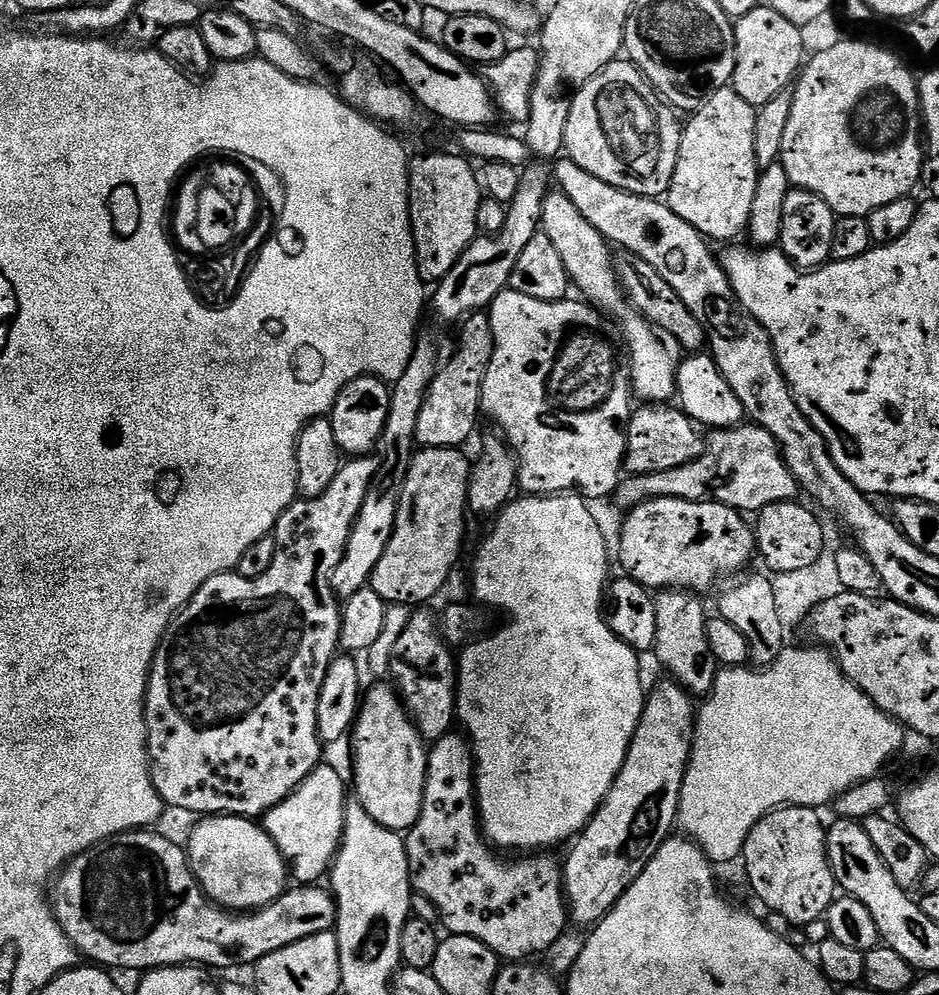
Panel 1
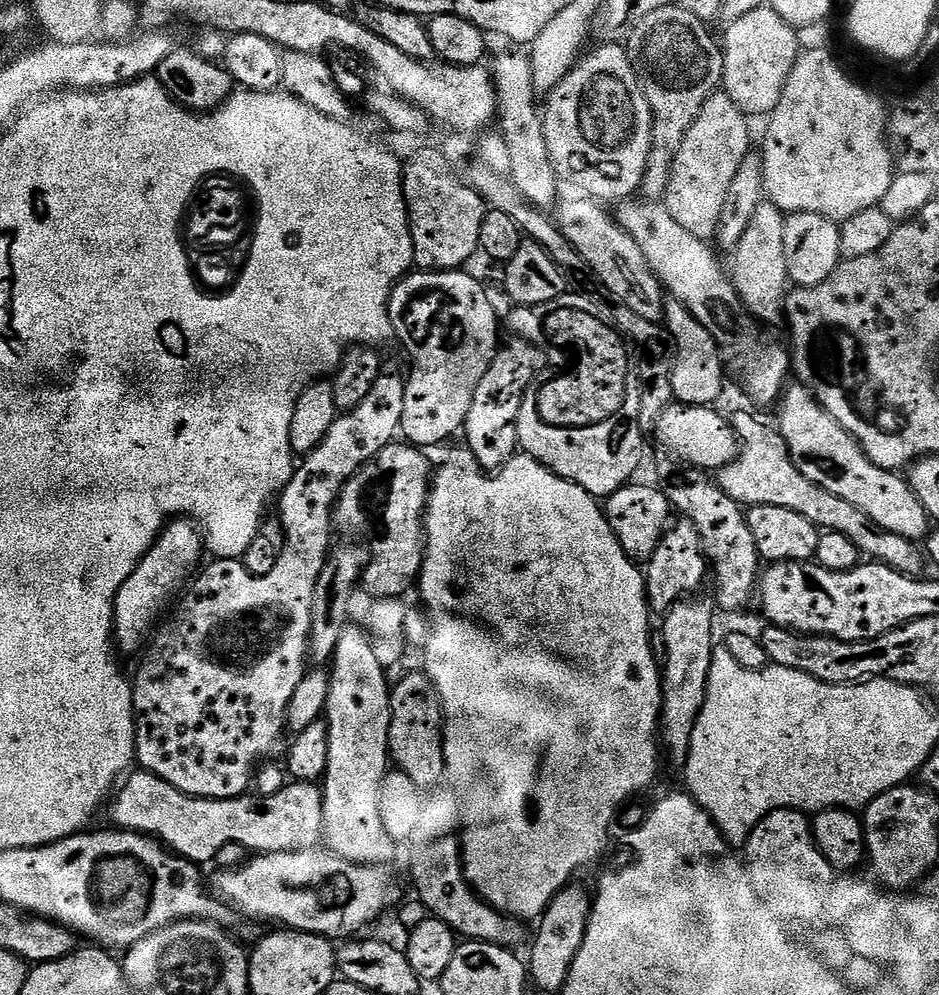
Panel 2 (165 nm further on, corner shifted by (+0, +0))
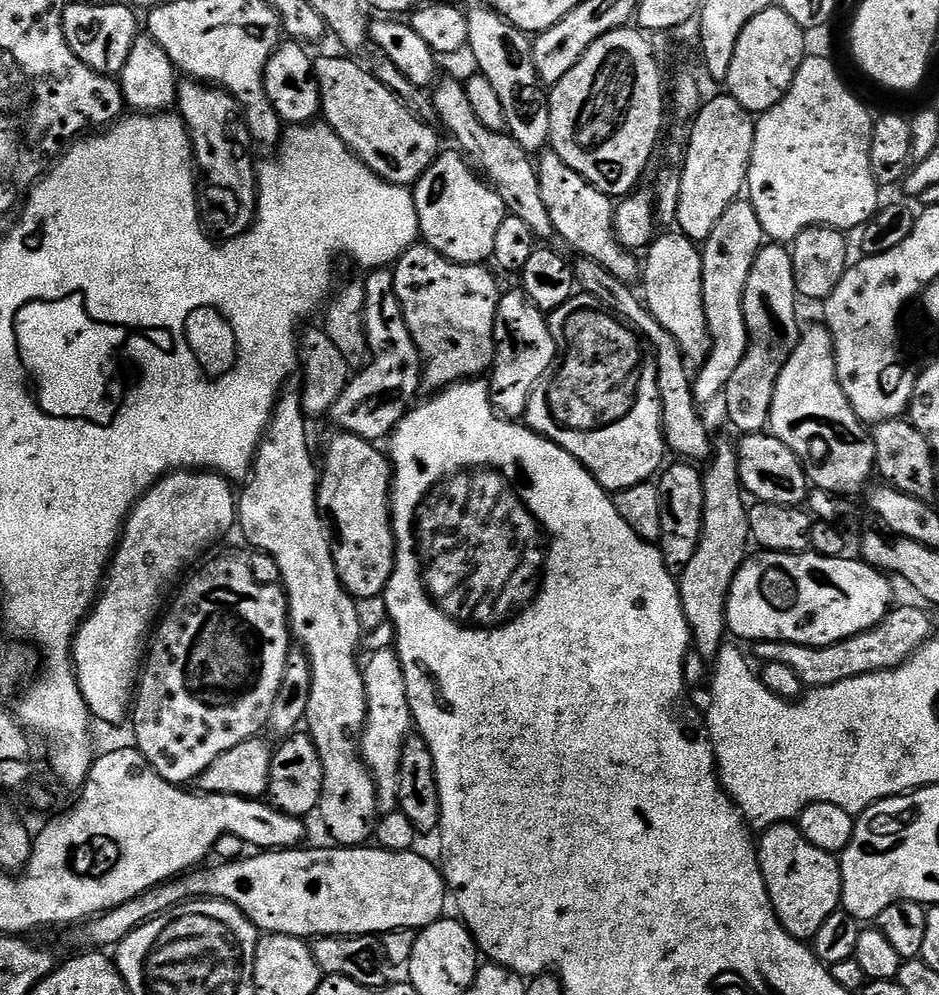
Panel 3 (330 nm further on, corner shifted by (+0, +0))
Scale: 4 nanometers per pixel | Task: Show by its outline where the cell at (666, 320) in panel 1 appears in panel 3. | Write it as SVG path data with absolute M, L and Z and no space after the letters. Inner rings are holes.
M551 150L539 157L536 177L540 180L546 214L550 214L550 222L554 222L554 230L561 241L564 239L574 251L580 252L576 254L581 257L606 266L614 278L632 282L635 276L637 279L641 275L641 261L627 248L623 248L616 237L613 197L582 178L578 170L570 170L570 166L566 166L566 162L562 162L562 158L558 158L558 154Z

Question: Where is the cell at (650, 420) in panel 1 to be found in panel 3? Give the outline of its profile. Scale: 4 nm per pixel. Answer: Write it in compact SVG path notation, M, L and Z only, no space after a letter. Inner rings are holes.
M767 431L750 432L738 440L740 457L740 486L749 497L761 504L791 504L800 506L810 495L808 476L804 473L802 462L778 437Z

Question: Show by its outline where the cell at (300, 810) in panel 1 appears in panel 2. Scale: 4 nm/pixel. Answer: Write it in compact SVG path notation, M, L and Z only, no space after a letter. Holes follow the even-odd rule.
M136 770L119 785L111 804L113 803L112 820L116 823L113 825L117 829L125 832L142 832L145 836L151 836L167 846L177 856L182 856L197 866L204 866L207 860L215 861L228 843L238 843L252 854L301 852L307 848L317 847L324 834L323 801L323 791L312 782L285 783L281 791L273 796L245 794L229 800L201 800L199 796L188 796L182 790L170 786L170 782L158 778L153 772Z

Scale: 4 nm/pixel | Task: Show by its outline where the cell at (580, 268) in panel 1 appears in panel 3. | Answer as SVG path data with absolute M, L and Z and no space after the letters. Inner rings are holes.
M487 6L471 9L468 12L468 46L467 51L472 52L476 59L479 75L490 78L490 86L498 93L498 99L502 102L502 110L506 110L506 132L530 154L540 154L549 147L550 141L550 110L548 109L549 93L545 85L540 83L540 76L536 73L536 67L532 61L532 40L529 33L518 30L504 16L499 16L495 10Z

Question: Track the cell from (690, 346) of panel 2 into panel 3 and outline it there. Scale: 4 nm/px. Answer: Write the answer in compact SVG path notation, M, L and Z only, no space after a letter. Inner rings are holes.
M673 230L657 235L648 245L642 260L642 299L652 317L675 336L681 346L687 345L688 336L708 336L706 310L702 302L702 258L697 241L689 240L679 231Z

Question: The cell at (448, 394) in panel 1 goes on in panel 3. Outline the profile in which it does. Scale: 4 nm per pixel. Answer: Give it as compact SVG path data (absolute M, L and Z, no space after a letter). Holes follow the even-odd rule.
M423 242L413 244L396 261L392 277L406 326L410 326L416 343L426 350L422 360L425 389L443 390L483 377L491 369L496 357L496 307L502 292L496 289L496 280L486 269L446 260Z

